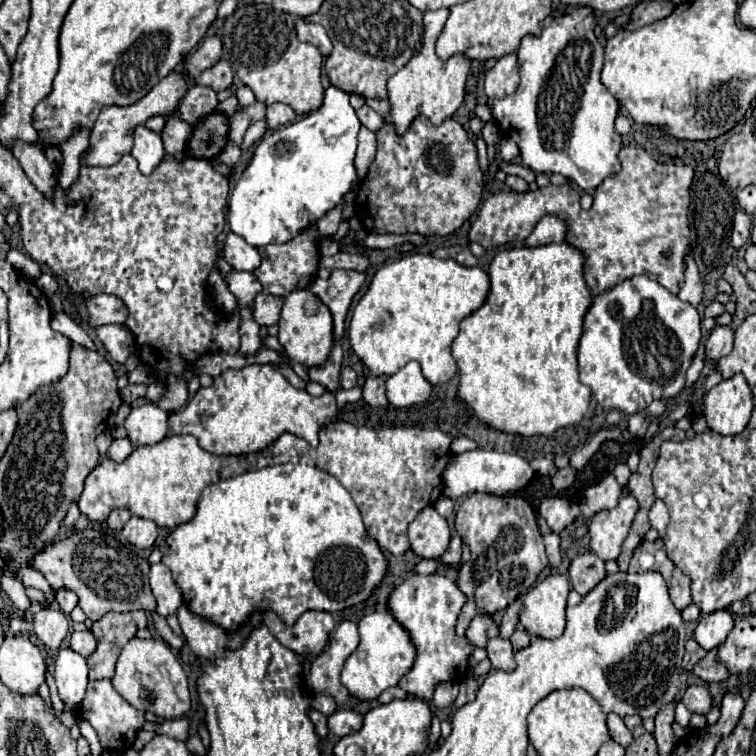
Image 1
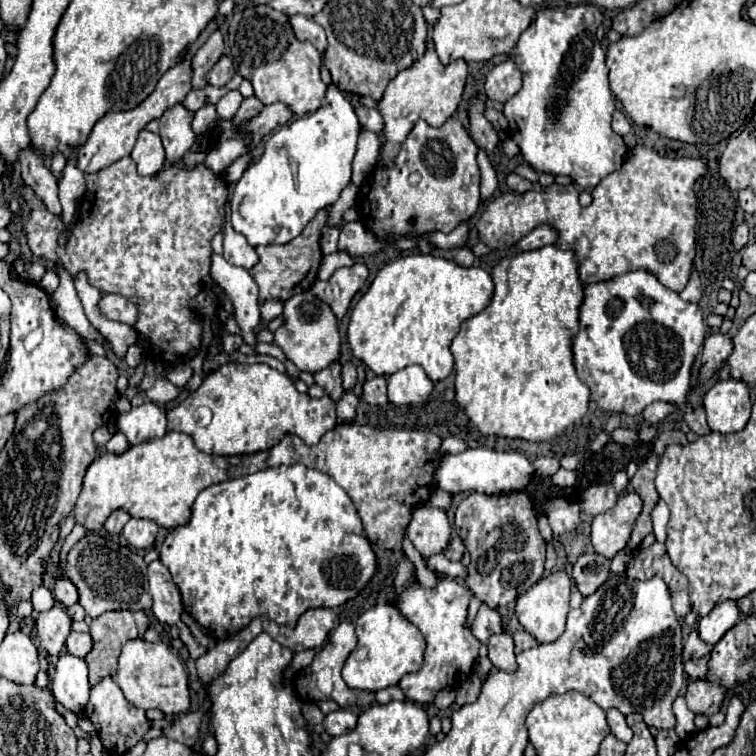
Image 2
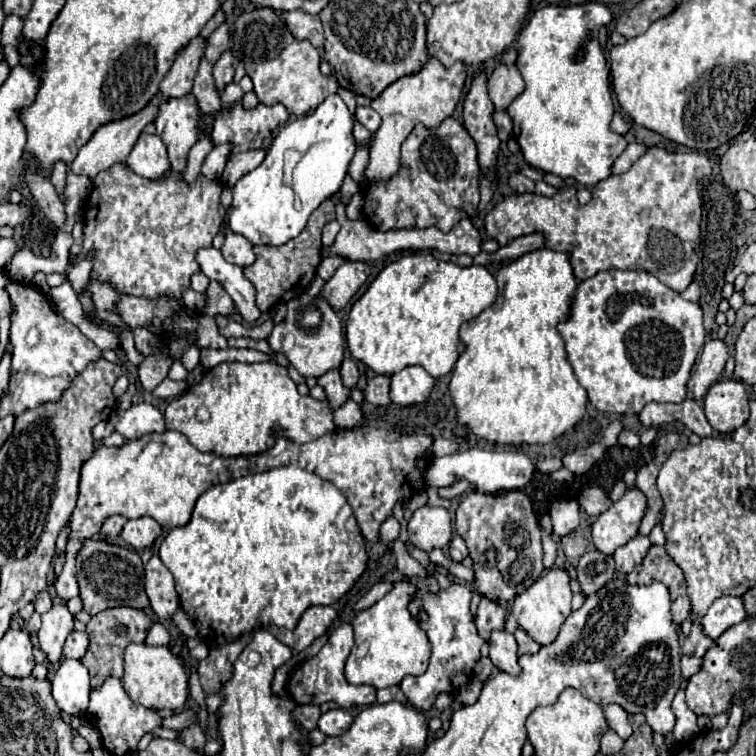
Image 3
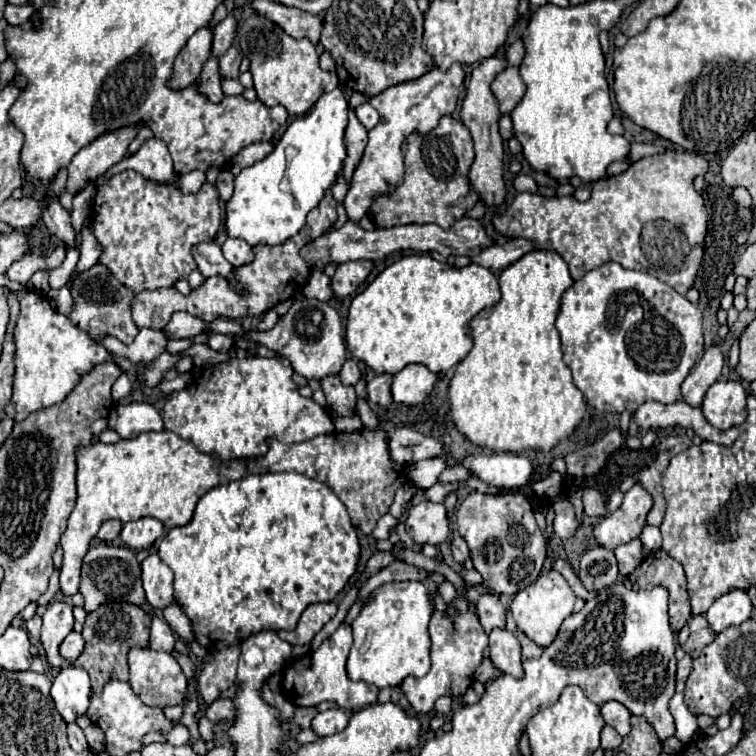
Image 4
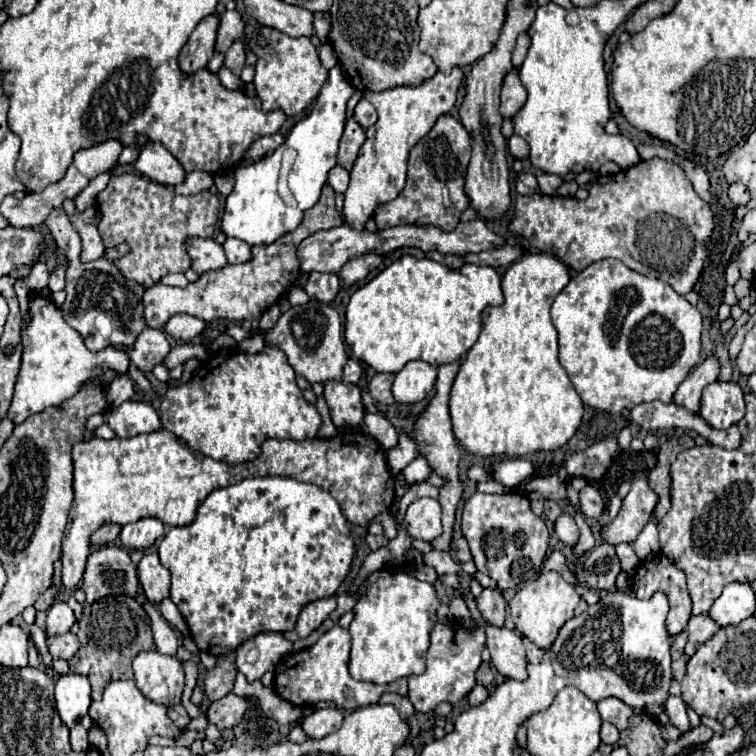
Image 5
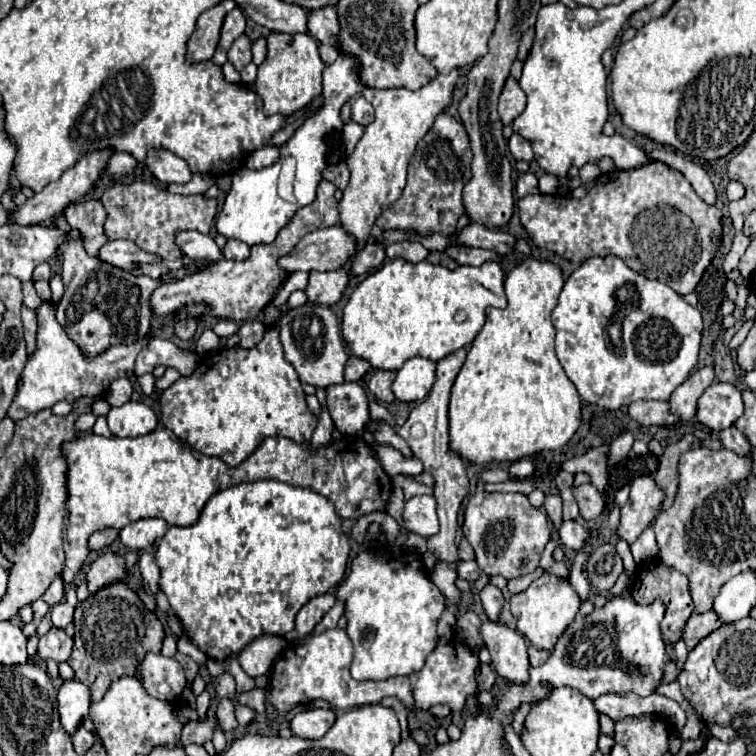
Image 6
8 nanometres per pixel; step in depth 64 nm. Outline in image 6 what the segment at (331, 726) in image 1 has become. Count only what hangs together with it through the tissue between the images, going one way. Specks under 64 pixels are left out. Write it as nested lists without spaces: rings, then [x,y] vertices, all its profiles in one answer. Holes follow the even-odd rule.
[[[320,708],[304,710],[304,712],[298,712],[290,720],[290,730],[298,738],[316,740],[316,738],[322,738],[328,732],[328,728],[334,724],[334,720],[336,720],[334,710],[320,710]]]

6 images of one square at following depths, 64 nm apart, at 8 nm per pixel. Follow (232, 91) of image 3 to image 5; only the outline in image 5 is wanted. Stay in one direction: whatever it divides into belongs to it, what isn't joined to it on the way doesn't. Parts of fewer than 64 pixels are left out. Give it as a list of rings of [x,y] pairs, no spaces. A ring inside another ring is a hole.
[[[224,66],[220,68],[218,76],[220,76],[220,82],[222,82],[226,88],[230,88],[230,90],[238,90],[238,88],[242,88],[242,86],[244,86],[244,82],[242,82],[236,74],[228,72],[228,68],[224,68]]]

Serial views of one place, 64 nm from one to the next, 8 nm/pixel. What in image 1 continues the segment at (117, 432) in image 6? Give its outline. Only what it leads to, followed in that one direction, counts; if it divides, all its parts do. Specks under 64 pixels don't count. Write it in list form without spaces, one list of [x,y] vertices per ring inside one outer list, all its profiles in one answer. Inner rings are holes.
[[[146,402],[144,406],[132,408],[124,420],[124,428],[134,446],[156,444],[168,434],[168,412],[152,402]]]

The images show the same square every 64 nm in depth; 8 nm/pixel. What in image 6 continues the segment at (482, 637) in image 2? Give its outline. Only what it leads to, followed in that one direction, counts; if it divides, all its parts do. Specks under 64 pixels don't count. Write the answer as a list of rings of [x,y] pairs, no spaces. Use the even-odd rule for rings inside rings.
[[[486,584],[482,588],[482,592],[480,592],[480,598],[482,598],[482,606],[484,606],[488,618],[492,622],[496,622],[498,620],[498,614],[500,614],[500,608],[504,604],[504,596],[502,596],[500,588],[496,588],[494,584]]]

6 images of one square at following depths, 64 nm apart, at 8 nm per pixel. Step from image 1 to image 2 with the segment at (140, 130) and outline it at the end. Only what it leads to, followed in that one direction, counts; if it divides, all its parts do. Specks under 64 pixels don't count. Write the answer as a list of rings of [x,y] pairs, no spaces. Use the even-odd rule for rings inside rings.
[[[148,130],[140,132],[140,136],[136,140],[136,146],[134,146],[130,156],[136,162],[136,168],[138,168],[140,176],[154,176],[166,164],[164,146],[162,146],[160,136],[152,134]]]

